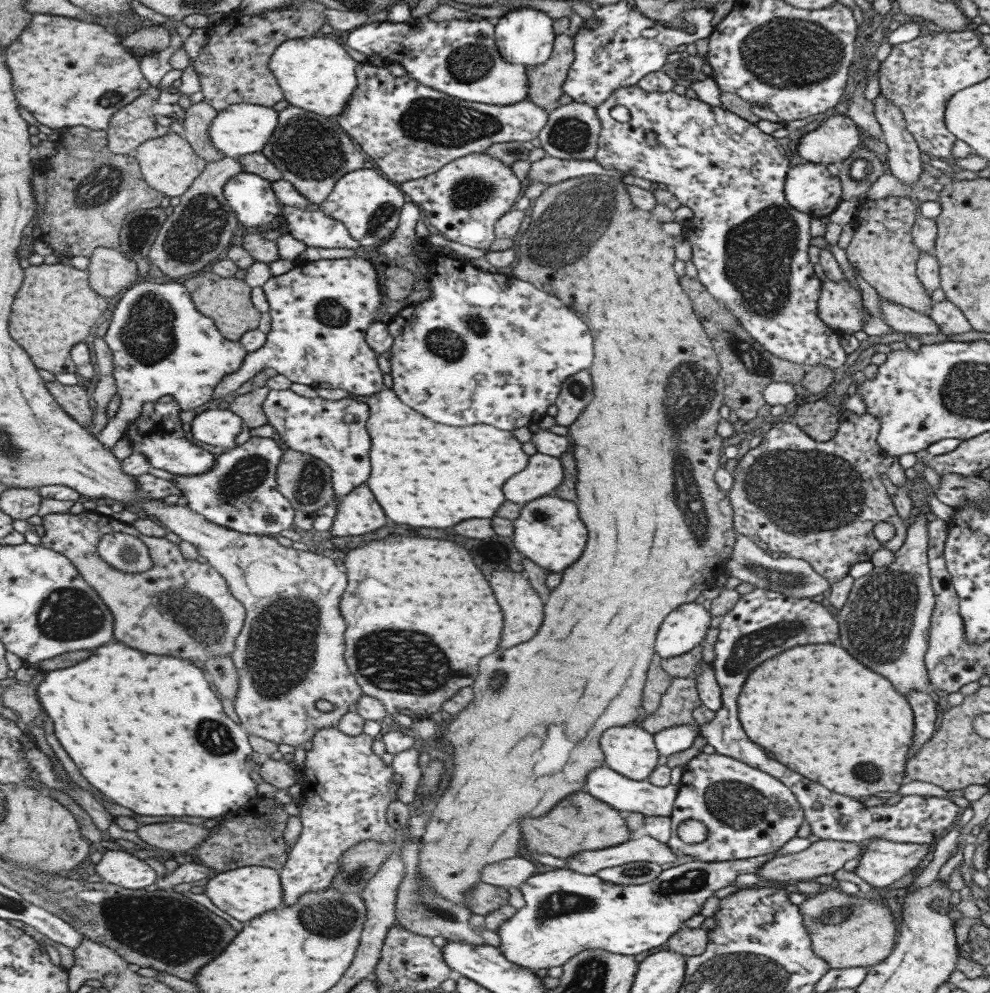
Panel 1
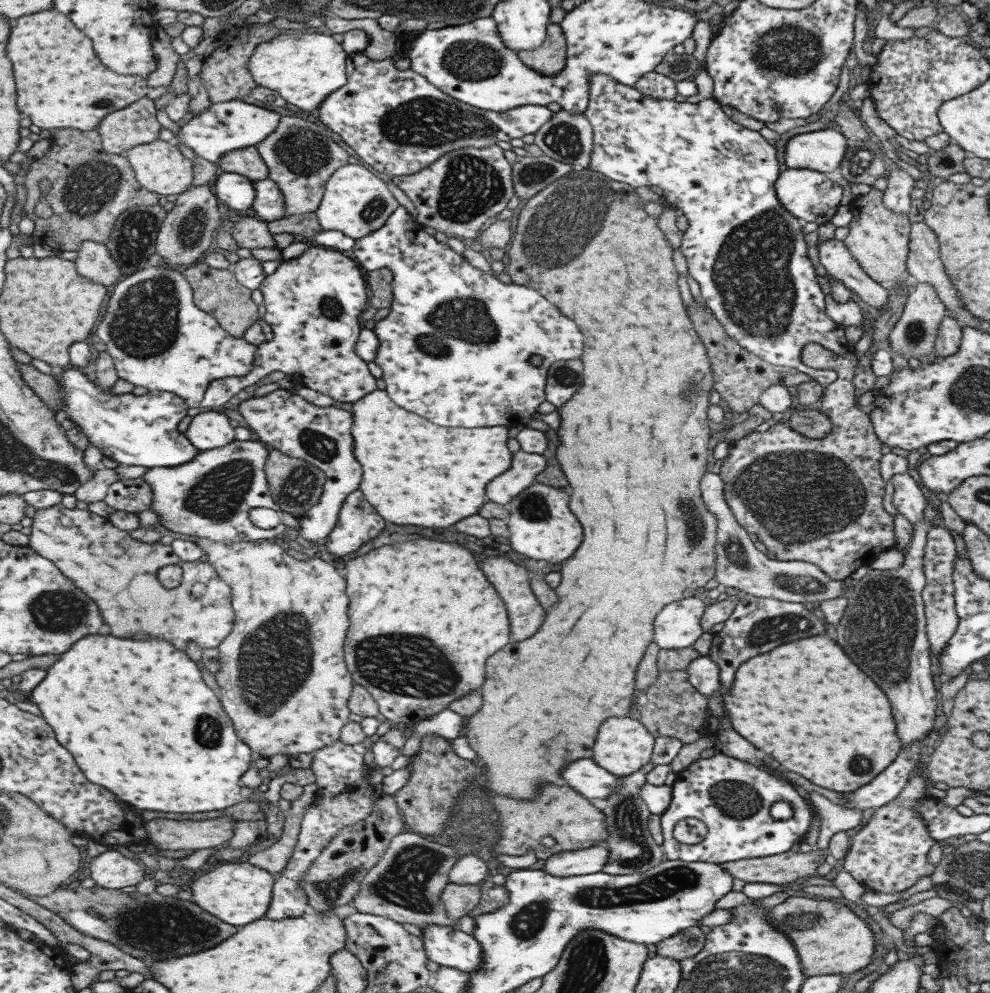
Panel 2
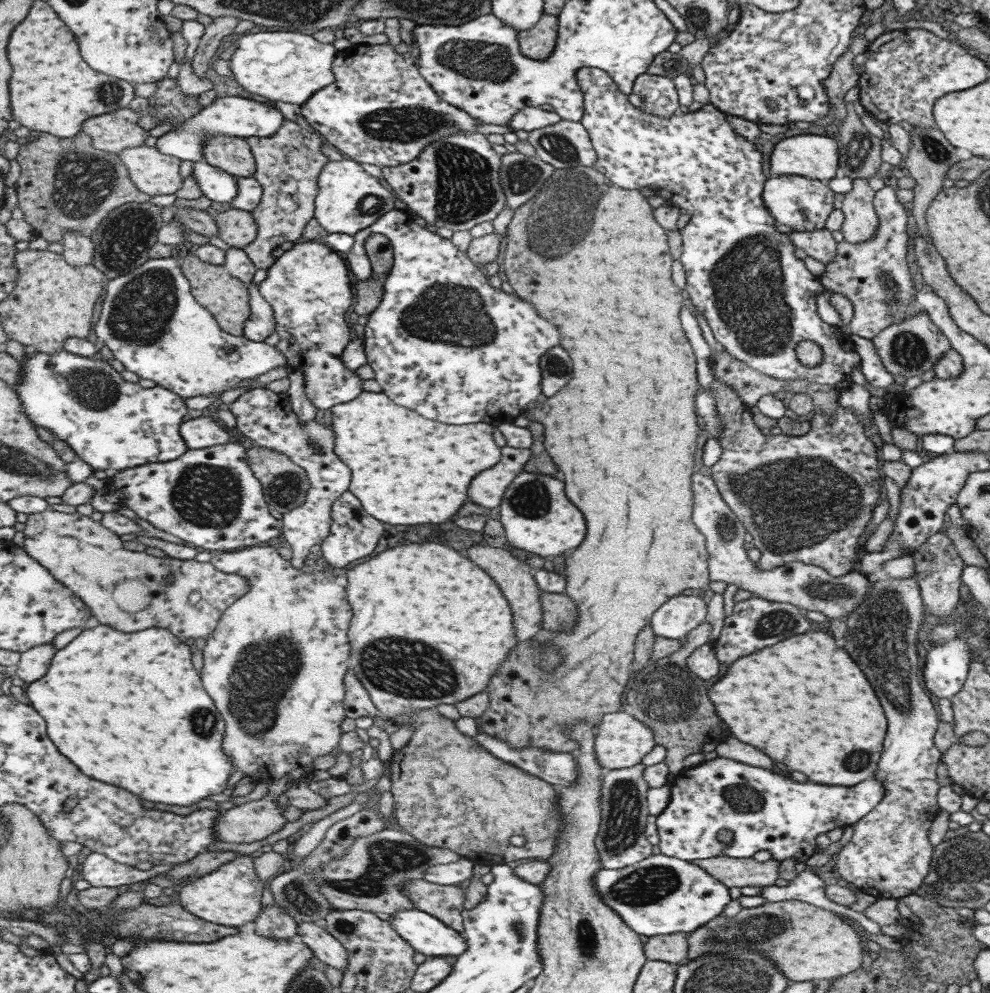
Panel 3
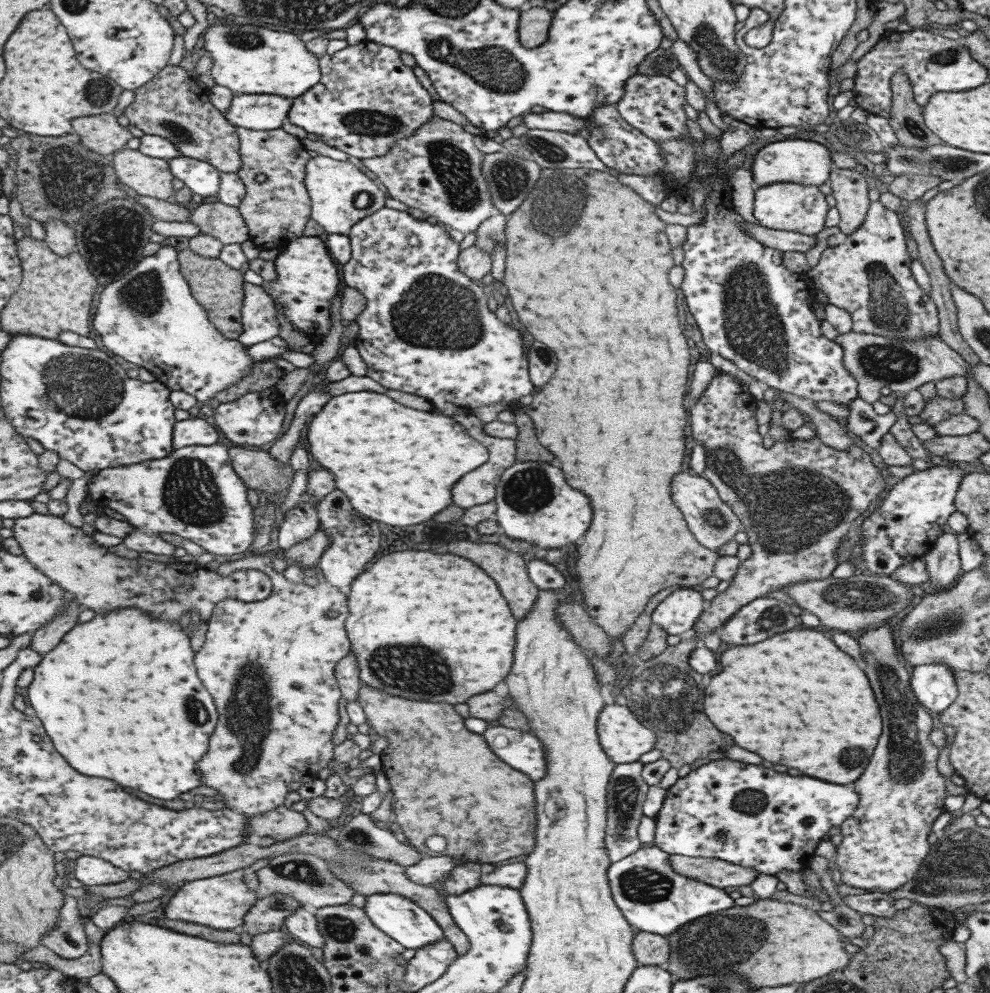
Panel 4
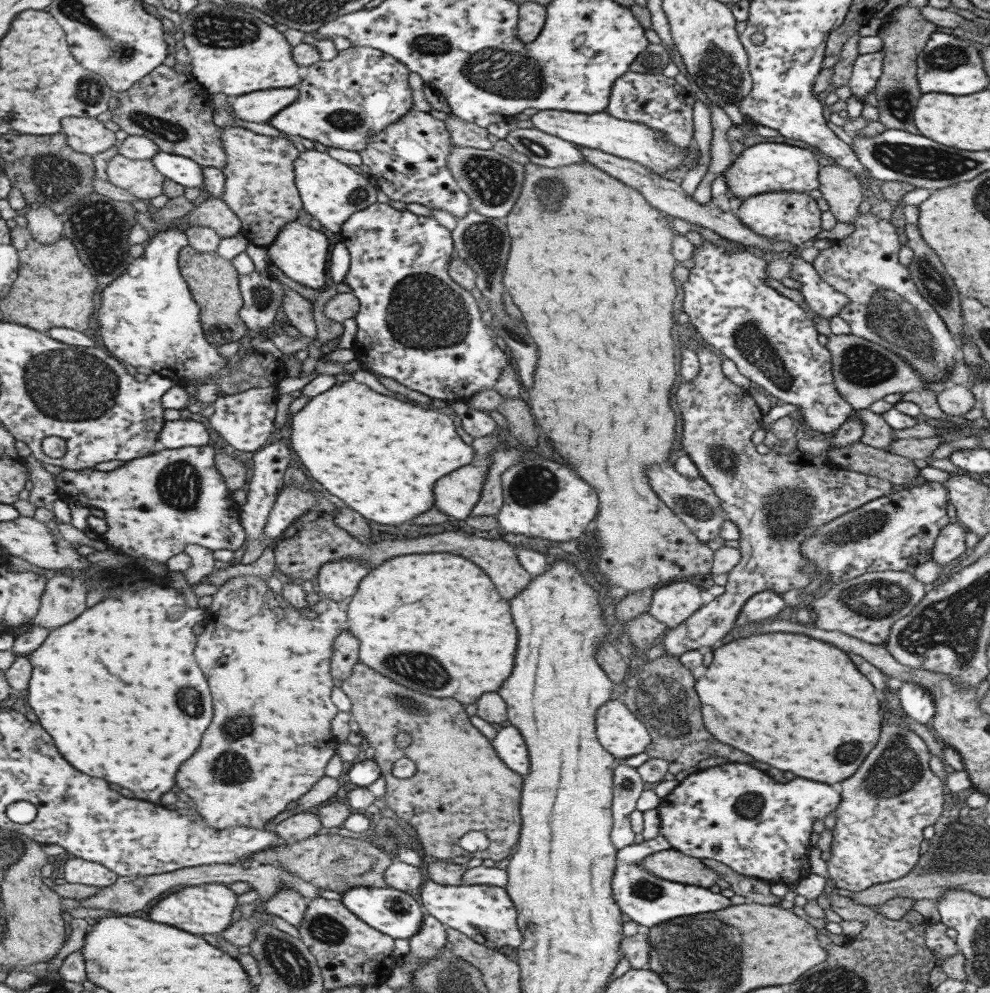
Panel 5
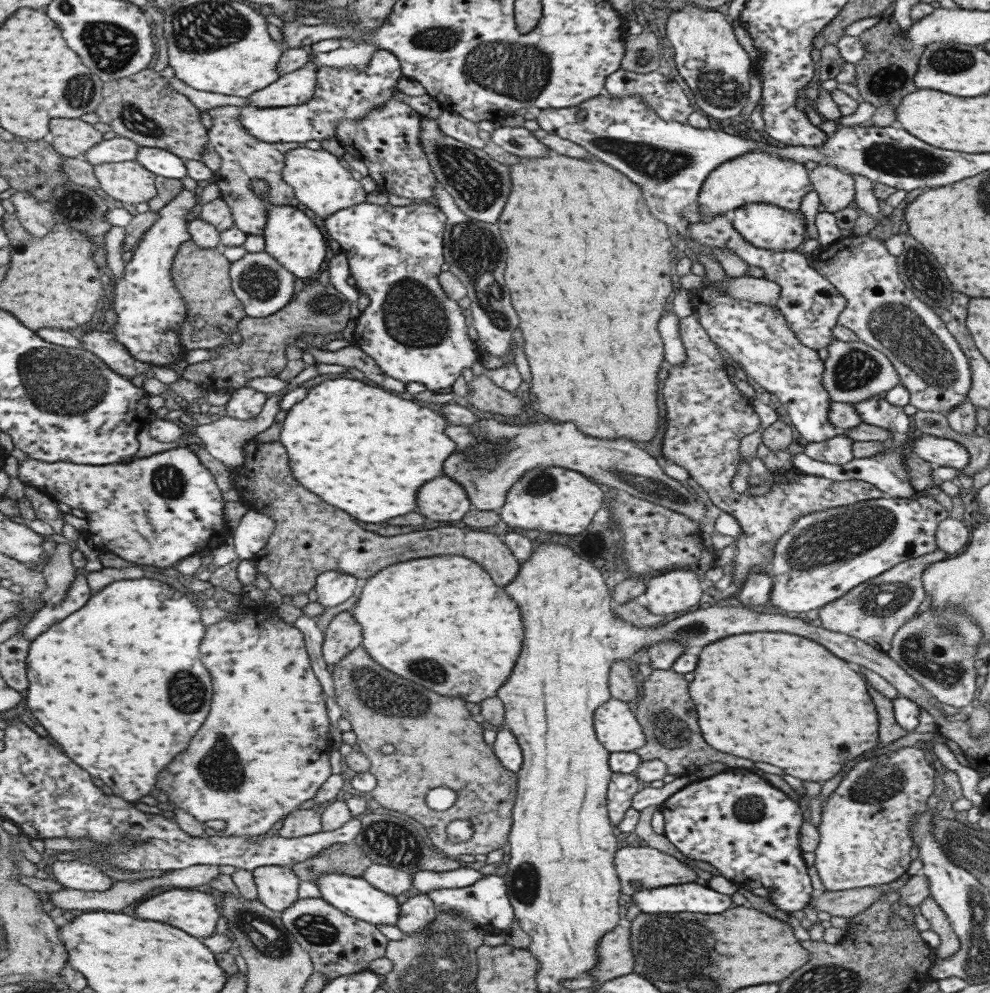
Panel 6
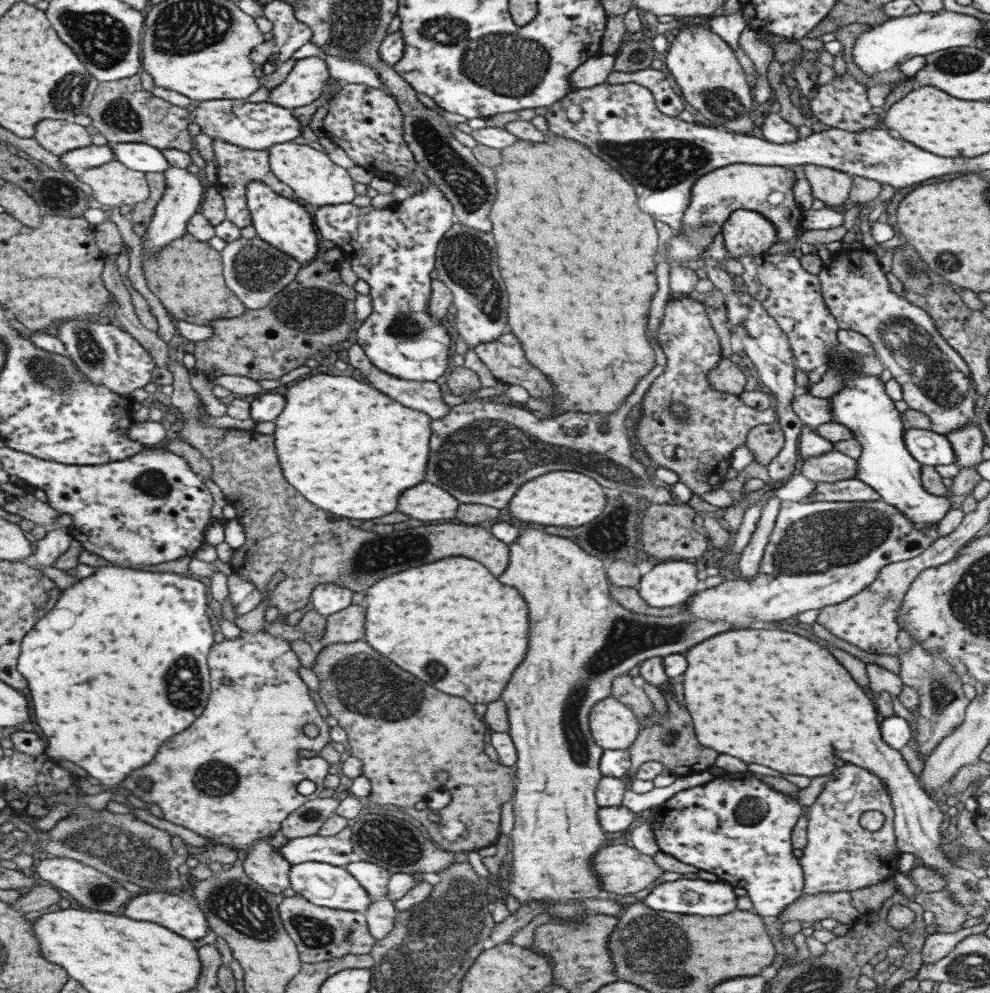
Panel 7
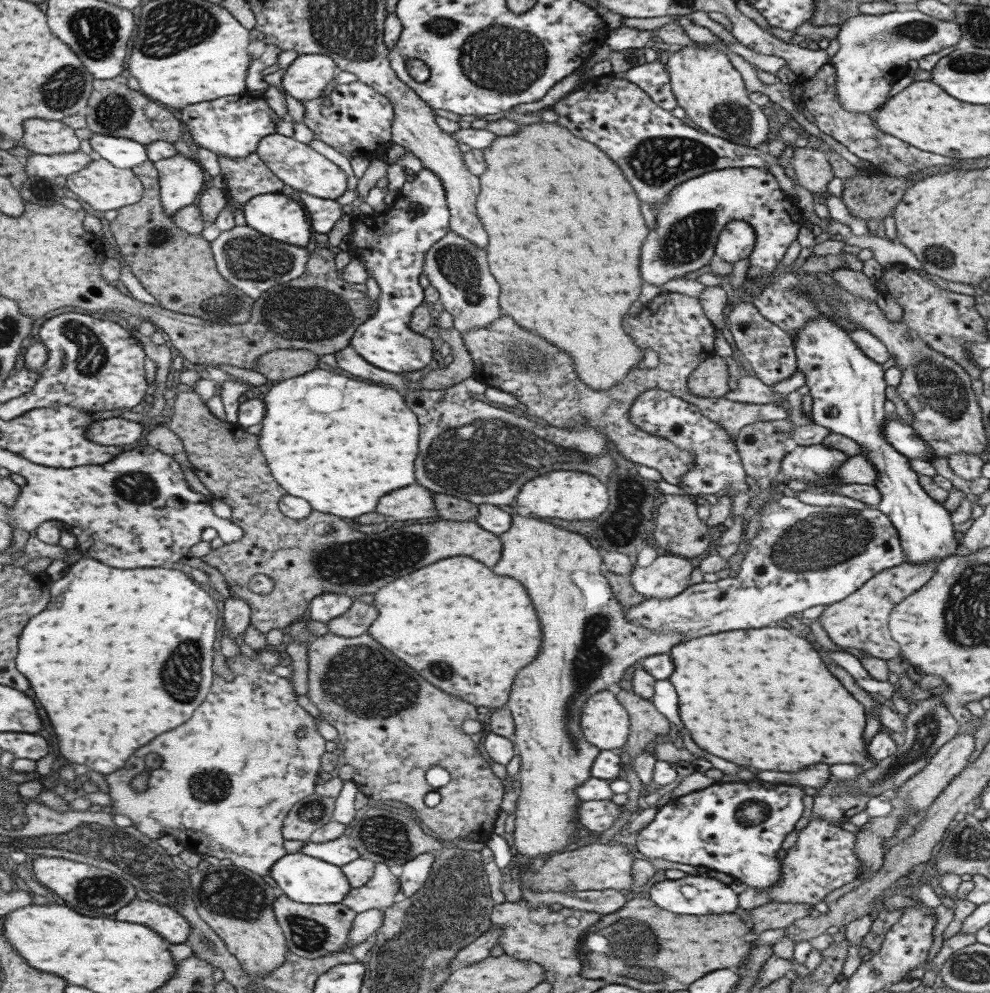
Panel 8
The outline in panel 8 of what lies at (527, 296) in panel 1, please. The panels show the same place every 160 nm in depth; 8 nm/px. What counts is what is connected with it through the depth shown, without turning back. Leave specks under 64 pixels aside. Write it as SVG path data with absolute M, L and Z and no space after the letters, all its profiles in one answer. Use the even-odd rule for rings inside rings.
M422 168L416 174L405 180L385 212L353 218L348 241L348 252L363 263L380 290L370 318L351 335L350 345L371 366L397 374L421 370L431 362L431 341L413 332L408 324L411 312L424 297L424 289L417 283L424 256L433 242L449 231L449 212L441 181L427 169ZM297 191L293 196L306 212L310 227L315 233L327 234L337 220L345 215L336 200L319 199Z

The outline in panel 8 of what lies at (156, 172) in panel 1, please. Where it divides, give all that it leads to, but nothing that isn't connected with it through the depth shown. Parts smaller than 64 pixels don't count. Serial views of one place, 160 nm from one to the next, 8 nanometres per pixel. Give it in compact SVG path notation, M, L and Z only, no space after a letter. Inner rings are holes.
M97 157L83 170L71 174L66 178L68 190L72 196L76 196L88 203L96 211L103 213L108 210L119 210L123 206L129 206L143 199L145 186L141 178L132 169L121 169L112 162Z

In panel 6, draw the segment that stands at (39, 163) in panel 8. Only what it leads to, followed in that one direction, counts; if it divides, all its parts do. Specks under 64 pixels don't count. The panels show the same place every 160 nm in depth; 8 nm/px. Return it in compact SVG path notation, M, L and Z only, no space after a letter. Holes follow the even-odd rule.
M115 136L96 144L85 157L92 166L109 162L137 161L140 148L135 140Z

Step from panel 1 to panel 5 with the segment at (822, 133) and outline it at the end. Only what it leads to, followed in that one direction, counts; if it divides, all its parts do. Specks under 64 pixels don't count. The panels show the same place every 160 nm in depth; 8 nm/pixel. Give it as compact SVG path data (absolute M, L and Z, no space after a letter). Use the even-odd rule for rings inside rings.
M760 142L744 148L731 161L731 164L725 170L725 185L731 199L742 200L762 193L790 191L797 193L809 193L819 187L817 181L818 170L821 166L817 164L817 159L811 151L786 143Z

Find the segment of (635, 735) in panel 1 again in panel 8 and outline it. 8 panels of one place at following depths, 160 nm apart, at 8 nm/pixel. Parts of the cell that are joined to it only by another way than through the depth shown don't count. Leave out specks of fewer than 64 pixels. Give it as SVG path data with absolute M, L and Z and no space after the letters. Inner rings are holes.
M611 692L589 696L579 715L583 739L599 751L621 750L629 736L629 716Z

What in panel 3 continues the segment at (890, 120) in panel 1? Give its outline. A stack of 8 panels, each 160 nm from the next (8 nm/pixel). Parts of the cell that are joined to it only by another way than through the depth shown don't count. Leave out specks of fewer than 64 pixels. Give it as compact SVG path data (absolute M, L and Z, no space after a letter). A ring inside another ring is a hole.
M889 186L874 192L872 204L879 224L873 238L861 244L844 241L836 244L833 260L825 264L823 274L817 277L825 291L842 294L851 303L853 314L848 323L848 335L870 339L880 330L891 324L897 325L921 310L918 305L911 304L914 299L913 282L905 261L907 215L903 205L897 202L895 192Z

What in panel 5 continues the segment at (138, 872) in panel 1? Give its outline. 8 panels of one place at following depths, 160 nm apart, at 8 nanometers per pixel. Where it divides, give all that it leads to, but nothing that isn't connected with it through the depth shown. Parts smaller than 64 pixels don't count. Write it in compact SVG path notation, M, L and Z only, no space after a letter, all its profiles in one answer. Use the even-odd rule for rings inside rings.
M74 857L64 864L64 878L67 883L103 888L115 884L120 876L104 864Z

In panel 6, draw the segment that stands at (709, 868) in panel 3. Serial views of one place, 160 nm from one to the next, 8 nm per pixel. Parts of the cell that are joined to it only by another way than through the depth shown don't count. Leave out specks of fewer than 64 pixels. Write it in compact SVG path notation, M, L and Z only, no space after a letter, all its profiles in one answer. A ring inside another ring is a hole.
M626 846L614 852L613 866L620 882L620 893L632 896L641 889L657 888L674 884L693 883L697 875L676 858L657 849Z

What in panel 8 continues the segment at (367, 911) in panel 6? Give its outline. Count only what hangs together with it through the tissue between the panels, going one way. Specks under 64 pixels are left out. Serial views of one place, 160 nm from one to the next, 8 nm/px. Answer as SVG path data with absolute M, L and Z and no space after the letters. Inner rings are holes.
M299 851L285 853L269 869L268 875L289 900L303 904L335 904L348 894L350 886L340 867Z

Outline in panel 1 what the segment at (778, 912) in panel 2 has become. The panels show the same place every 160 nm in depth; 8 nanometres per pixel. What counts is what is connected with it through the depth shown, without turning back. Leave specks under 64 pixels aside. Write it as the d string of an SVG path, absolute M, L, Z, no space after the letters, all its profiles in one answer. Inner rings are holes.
M827 890L806 896L798 905L812 951L820 956L830 969L870 967L881 962L895 944L893 915L887 910L884 896L871 901L860 894L847 895Z

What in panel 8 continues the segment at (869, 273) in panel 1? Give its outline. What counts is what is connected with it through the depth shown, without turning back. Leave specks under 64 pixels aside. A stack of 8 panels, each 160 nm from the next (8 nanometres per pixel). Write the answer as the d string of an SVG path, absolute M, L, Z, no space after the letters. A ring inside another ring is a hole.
M795 147L789 162L799 189L809 191L815 198L829 196L826 186L835 177L823 152L810 147Z

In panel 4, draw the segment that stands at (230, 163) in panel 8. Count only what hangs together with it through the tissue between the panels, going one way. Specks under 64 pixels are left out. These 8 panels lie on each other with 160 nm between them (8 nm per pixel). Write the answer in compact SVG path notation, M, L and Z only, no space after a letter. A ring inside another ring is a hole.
M235 127L237 140L239 143L239 156L241 166L237 169L237 177L243 182L245 187L245 198L241 199L237 206L245 226L248 228L249 240L259 250L269 250L283 247L298 236L302 235L302 230L310 220L311 202L307 191L305 191L305 162L311 158L308 151L299 143L299 138L288 134L281 128L268 131L254 131L246 128ZM258 174L263 174L263 182L255 181Z

